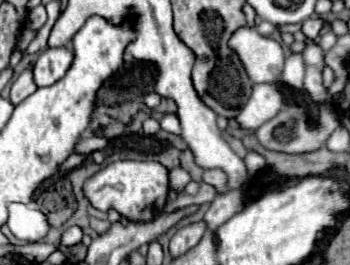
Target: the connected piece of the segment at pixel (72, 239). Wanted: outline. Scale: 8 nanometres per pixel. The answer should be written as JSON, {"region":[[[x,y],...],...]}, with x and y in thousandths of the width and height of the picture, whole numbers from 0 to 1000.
{"region":[[[200,853],[183,891],[177,891],[177,921],[189,928],[206,928],[206,921],[223,921],[234,906],[234,860],[229,853]]]}

